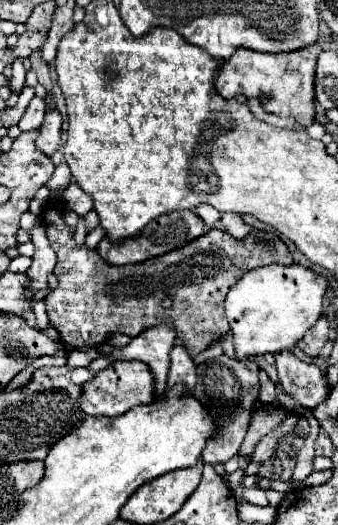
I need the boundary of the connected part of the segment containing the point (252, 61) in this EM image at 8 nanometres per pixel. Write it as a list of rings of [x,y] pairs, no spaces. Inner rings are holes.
[[[318,43],[304,47],[302,51],[278,55],[238,49],[228,61],[222,63],[214,87],[224,99],[244,95],[248,99],[248,107],[260,121],[282,129],[306,129],[314,123],[314,69],[320,51],[322,47]]]

